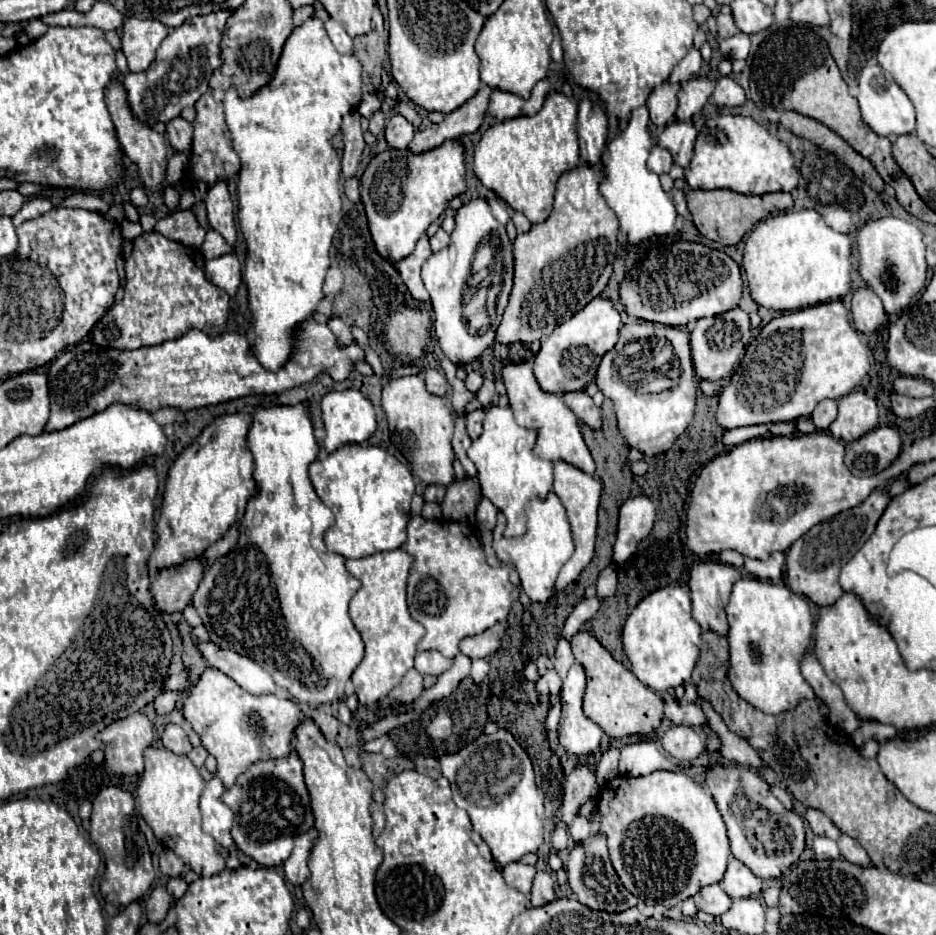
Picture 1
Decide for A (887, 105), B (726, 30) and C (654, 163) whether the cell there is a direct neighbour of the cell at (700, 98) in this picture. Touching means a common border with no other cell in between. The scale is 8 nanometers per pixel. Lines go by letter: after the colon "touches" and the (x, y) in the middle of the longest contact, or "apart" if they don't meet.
A: apart
B: apart
C: apart

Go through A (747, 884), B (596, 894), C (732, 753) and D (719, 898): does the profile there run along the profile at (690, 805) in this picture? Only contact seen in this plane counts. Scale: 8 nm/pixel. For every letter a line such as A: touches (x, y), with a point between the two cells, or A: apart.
A: touches (726, 869)
B: touches (615, 870)
C: apart
D: touches (705, 886)

